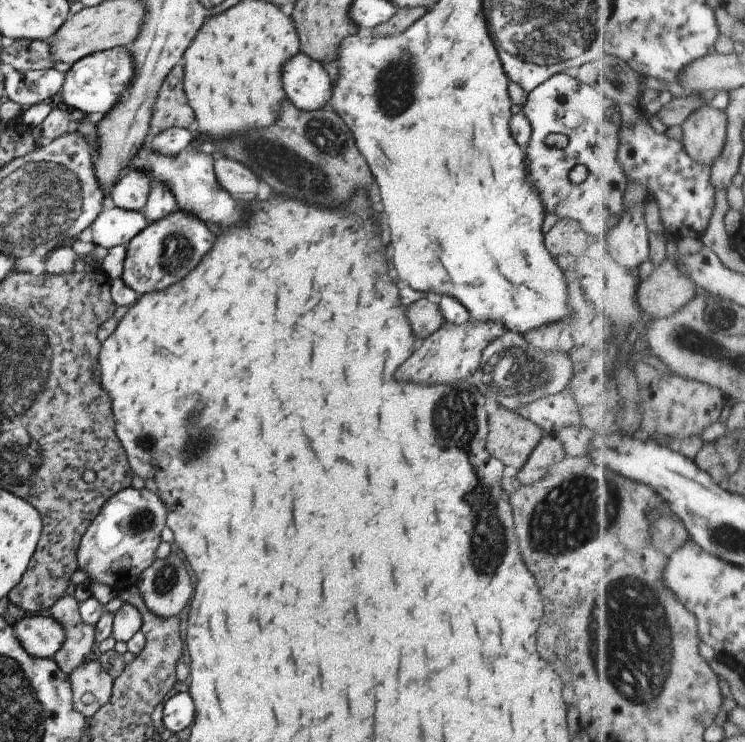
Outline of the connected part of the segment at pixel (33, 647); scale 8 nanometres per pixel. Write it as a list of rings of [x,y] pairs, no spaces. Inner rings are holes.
[[[22,616],[12,625],[22,648],[34,658],[53,658],[65,641],[64,627],[48,616]]]

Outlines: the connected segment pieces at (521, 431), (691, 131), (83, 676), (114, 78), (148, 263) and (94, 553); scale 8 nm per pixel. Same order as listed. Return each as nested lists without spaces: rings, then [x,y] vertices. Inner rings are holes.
[[[501,403],[491,408],[487,419],[486,450],[505,466],[520,470],[543,438],[543,430]]]
[[[703,106],[683,125],[683,135],[688,154],[704,166],[713,166],[725,153],[729,141],[727,110]]]
[[[95,656],[80,663],[70,674],[73,690],[73,707],[89,720],[109,701],[113,689],[113,678],[102,668]]]
[[[126,47],[96,51],[78,59],[65,73],[65,81],[60,92],[66,106],[81,110],[86,115],[91,112],[106,114],[117,104],[134,74],[133,56]]]
[[[182,209],[171,212],[145,227],[126,245],[121,279],[140,296],[172,286],[188,274],[198,262],[200,254],[212,246],[212,234],[198,217]],[[186,268],[186,270],[184,270]]]
[[[146,488],[120,489],[106,500],[83,534],[77,548],[78,570],[86,572],[91,582],[106,584],[117,591],[132,586],[140,573],[157,559],[156,549],[162,541],[160,532],[166,524],[166,505],[157,494]]]

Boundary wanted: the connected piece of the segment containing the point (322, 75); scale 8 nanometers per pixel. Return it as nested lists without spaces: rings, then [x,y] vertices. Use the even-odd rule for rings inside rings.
[[[298,51],[285,62],[281,79],[286,98],[296,108],[303,111],[328,108],[327,102],[333,93],[333,82],[322,63]]]

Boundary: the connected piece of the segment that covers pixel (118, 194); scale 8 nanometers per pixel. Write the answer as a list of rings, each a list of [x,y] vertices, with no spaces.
[[[130,166],[111,188],[109,204],[126,210],[142,211],[151,186],[152,180],[146,173]]]

